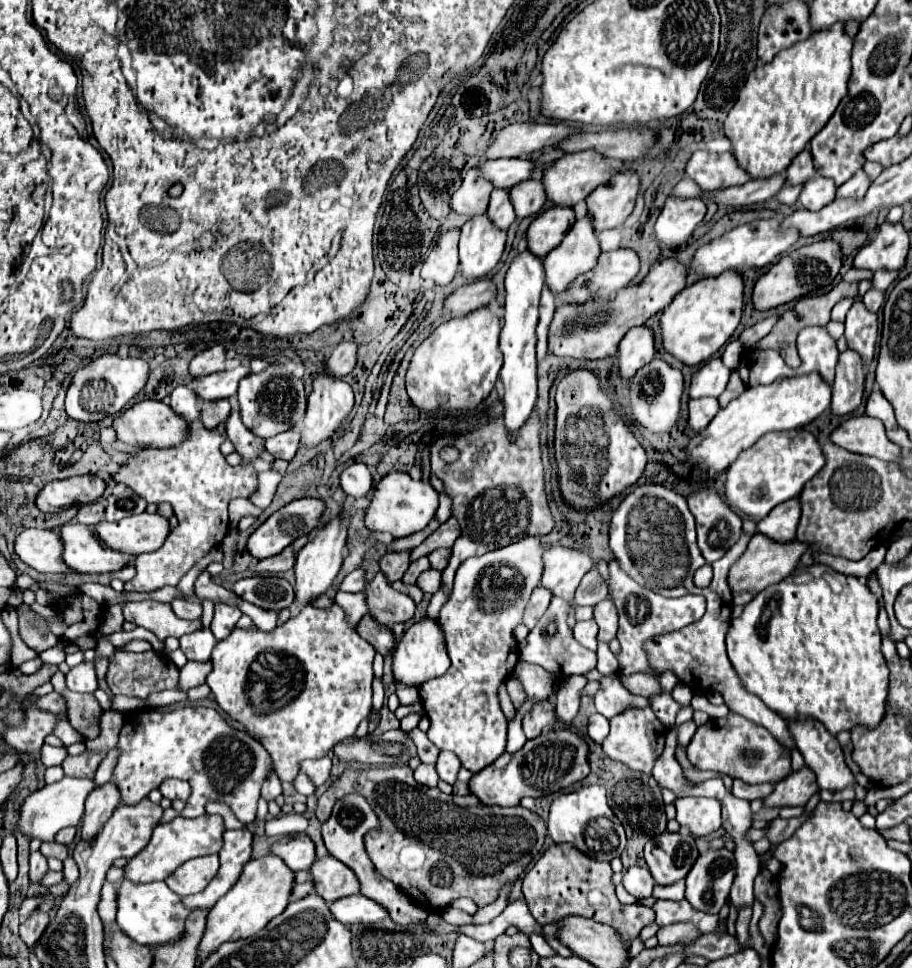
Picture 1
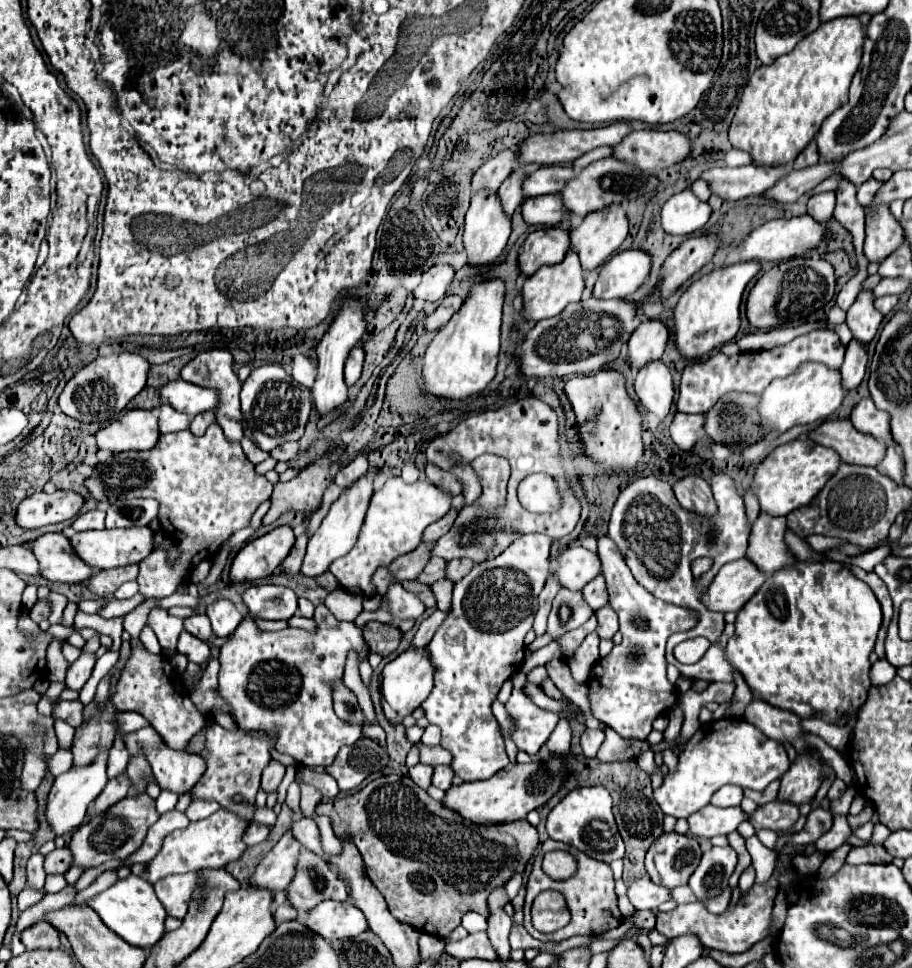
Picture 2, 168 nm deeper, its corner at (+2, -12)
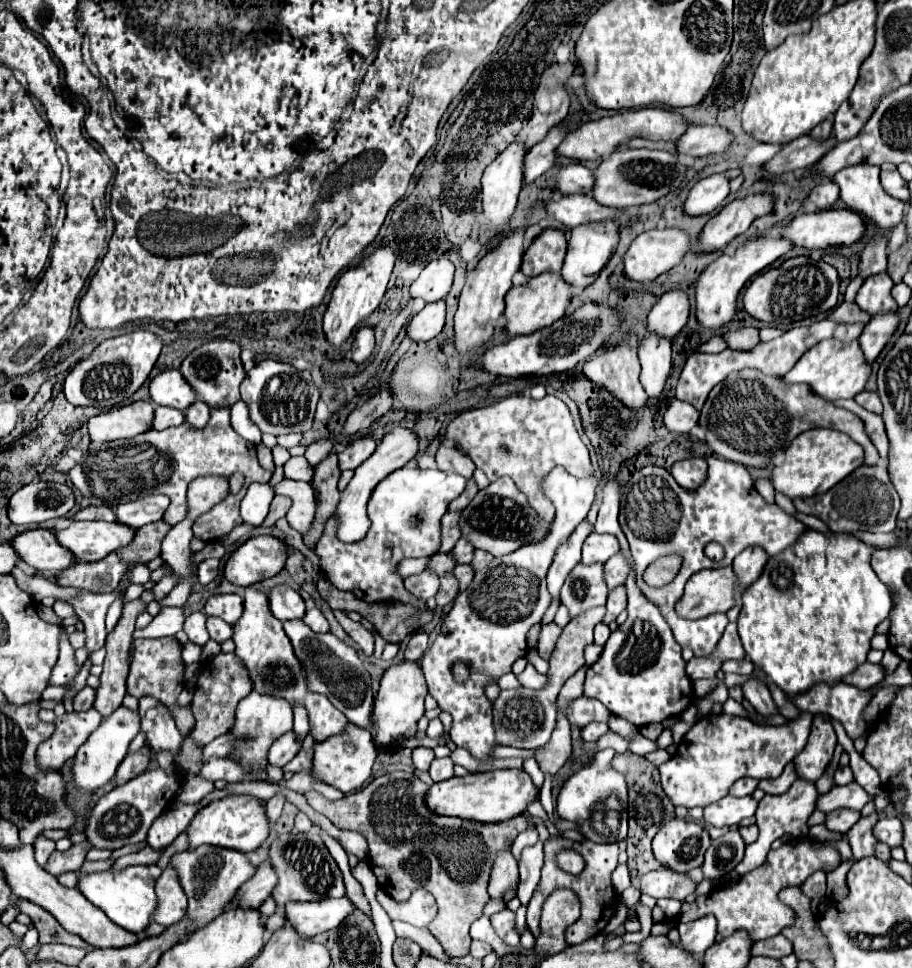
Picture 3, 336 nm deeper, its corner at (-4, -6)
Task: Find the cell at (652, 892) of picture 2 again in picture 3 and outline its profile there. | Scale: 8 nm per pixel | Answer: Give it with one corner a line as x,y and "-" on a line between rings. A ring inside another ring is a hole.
660,868
642,876
642,894
654,898
674,898
684,900
696,890
696,882
688,874
672,872
670,868

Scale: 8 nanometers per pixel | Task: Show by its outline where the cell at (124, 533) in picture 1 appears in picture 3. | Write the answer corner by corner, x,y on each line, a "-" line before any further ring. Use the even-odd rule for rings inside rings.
72,522
68,528
56,532
56,540
70,550
78,562
96,562
106,558
110,552
128,546
134,540
134,530
118,522

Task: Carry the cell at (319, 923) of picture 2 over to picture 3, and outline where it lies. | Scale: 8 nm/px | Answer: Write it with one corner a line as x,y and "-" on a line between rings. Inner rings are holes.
346,896
318,902
288,902
284,906
286,922
304,938
314,938
320,932
338,928
354,910
354,904

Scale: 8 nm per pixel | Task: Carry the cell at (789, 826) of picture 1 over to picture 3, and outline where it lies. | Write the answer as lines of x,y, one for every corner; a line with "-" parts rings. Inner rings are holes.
840,808
840,810
832,810
828,812
826,818
826,826
834,832
842,832
846,834
860,818
860,810
848,810
848,808

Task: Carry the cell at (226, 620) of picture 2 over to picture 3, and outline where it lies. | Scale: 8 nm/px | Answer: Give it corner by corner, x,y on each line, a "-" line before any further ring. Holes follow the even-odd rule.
214,594
208,598
204,612
208,616
222,618
228,624
236,624
242,614
242,598
238,594

